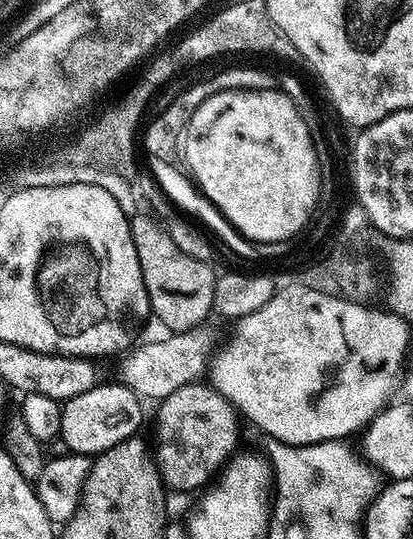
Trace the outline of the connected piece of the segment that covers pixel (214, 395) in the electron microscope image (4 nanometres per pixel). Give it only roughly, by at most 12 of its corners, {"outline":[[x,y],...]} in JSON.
{"outline":[[201,380],[160,399],[161,481],[200,491],[239,415]]}

